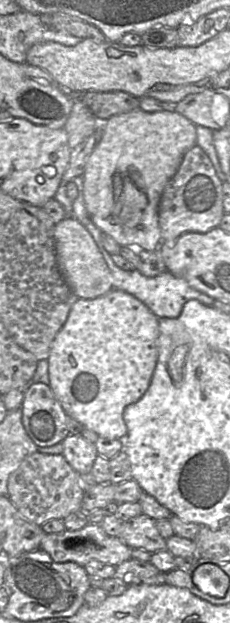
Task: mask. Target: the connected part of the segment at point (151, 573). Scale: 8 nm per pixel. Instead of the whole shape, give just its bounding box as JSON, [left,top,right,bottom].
[114,559,165,585]

